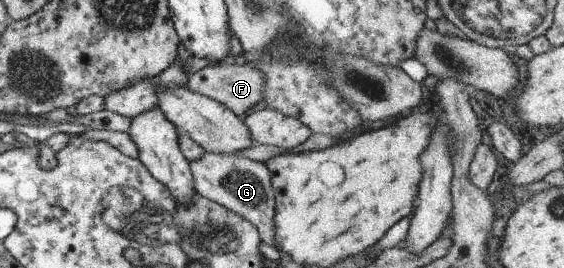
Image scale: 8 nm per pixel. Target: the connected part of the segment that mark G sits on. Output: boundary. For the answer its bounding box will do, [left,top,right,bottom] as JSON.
[188,152,279,249]

